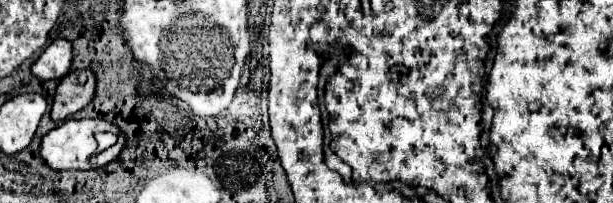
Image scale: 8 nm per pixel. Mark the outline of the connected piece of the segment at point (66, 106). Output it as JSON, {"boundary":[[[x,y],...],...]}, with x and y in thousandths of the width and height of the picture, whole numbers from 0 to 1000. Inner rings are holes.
{"boundary":[[[119,345],[116,365],[109,365],[96,404],[90,502],[83,532],[86,591],[106,591],[109,571],[129,552],[132,532],[139,532],[152,493],[152,473],[155,473],[155,365],[148,345],[139,345],[139,355],[142,355],[139,414],[129,414],[129,394],[126,394],[129,345]]]}

